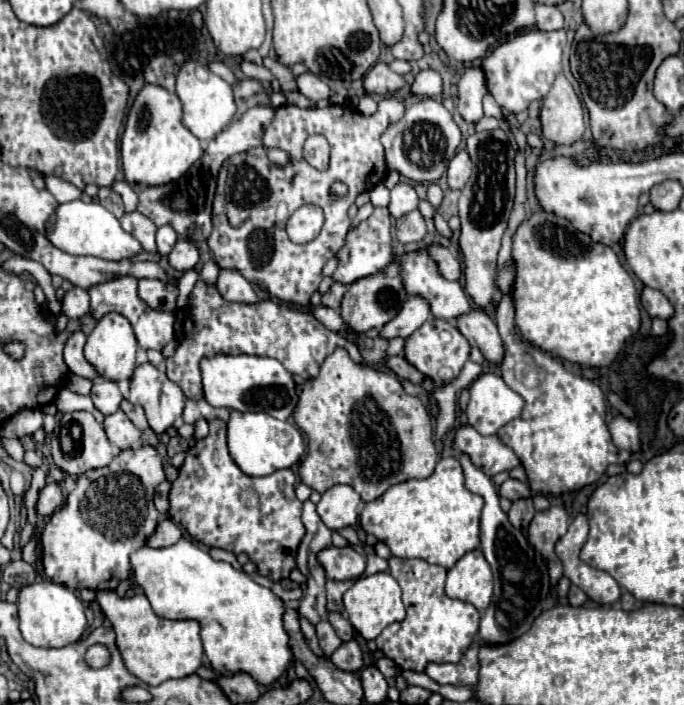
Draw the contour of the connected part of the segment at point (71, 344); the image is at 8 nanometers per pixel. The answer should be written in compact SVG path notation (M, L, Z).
M76 330L72 334L72 338L66 342L66 348L64 348L64 360L66 360L66 366L70 368L72 374L78 374L78 376L84 376L88 380L96 380L98 378L98 372L96 368L84 358L82 354L82 348L84 348L84 342L86 342L86 336Z

